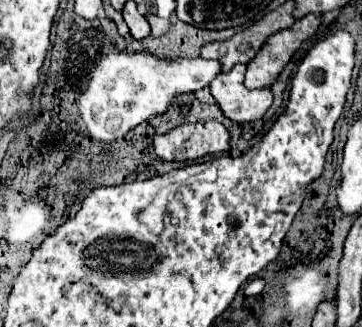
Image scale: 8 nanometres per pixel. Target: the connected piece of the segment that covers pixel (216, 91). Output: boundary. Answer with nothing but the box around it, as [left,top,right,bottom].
[211,64,273,124]

